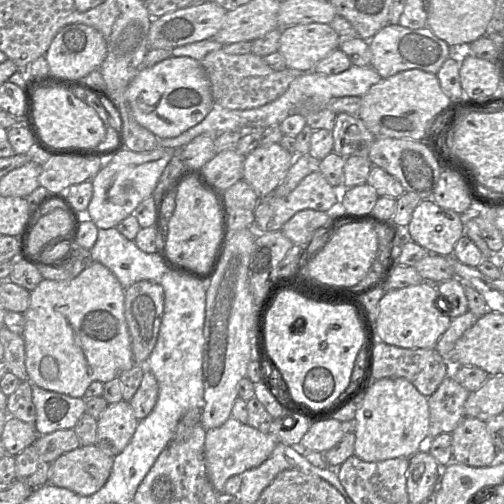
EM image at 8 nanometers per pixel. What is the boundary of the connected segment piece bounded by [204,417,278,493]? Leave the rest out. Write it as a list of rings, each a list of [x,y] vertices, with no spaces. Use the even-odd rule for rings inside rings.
[[[230,417],[221,426],[206,430],[204,460],[210,483],[217,493],[224,493],[227,479],[255,468],[272,453],[278,439],[270,432],[261,432]]]

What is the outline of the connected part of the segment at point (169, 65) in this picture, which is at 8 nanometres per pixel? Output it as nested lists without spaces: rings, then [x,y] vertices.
[[[171,56],[151,67],[141,68],[126,89],[126,99],[137,123],[158,138],[172,138],[180,135],[200,123],[213,106],[210,83],[205,70],[199,61],[186,56]]]

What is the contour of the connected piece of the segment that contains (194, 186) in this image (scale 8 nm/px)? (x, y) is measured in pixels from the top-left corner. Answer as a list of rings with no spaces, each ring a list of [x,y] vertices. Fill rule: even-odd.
[[[188,178],[172,197],[174,209],[167,226],[166,251],[173,266],[190,269],[202,275],[210,273],[220,243],[219,210],[215,197],[194,178]]]

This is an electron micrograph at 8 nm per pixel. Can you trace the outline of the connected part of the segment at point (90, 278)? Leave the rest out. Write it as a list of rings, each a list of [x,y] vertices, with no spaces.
[[[93,261],[70,281],[43,279],[30,292],[30,302],[23,312],[25,326],[25,366],[28,380],[45,390],[84,398],[92,382],[107,383],[135,365],[130,336],[124,316],[125,288],[103,264]]]

